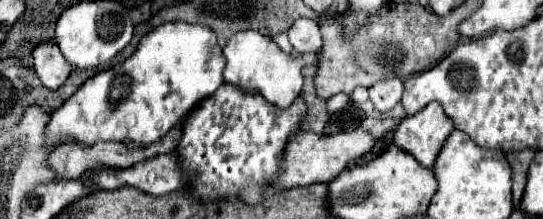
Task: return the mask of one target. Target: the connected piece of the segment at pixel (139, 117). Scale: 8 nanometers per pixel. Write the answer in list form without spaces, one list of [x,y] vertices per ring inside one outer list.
[[[182,21],[160,25],[142,37],[132,57],[90,77],[60,109],[50,115],[50,121],[44,129],[44,145],[52,147],[56,141],[78,141],[80,145],[90,147],[98,141],[132,141],[140,147],[148,147],[160,141],[194,105],[210,97],[224,83],[224,65],[226,61],[222,59],[222,47],[218,47],[218,39],[210,27],[186,25]]]

